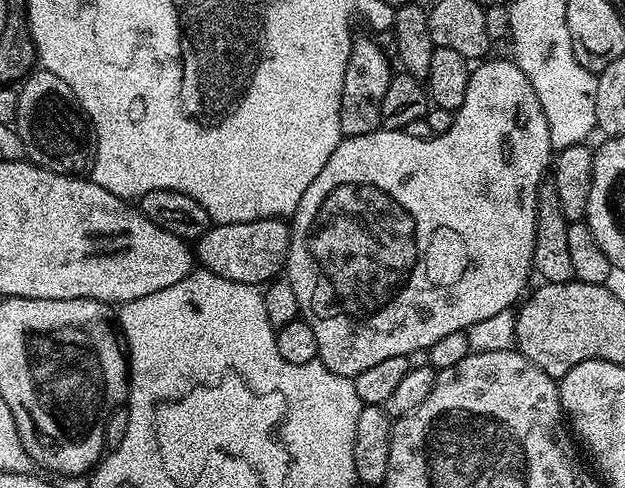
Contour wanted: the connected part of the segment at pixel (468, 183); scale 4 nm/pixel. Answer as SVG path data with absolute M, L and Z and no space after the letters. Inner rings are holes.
M485 59L471 69L466 102L456 109L450 130L434 134L428 140L414 138L407 130L385 127L381 127L379 132L343 137L334 154L330 154L326 166L322 166L318 178L314 178L306 194L302 194L302 202L298 202L296 211L291 214L292 233L286 278L290 286L294 286L300 316L308 323L310 330L314 330L314 338L318 338L319 361L334 374L355 378L362 374L362 370L386 358L407 356L419 348L429 349L448 334L463 332L474 323L511 309L525 295L529 287L528 275L531 277L534 272L532 259L538 194L553 163L554 149L550 142L550 126L546 126L546 114L542 114L542 102L538 102L538 94L534 94L530 78L522 74L515 59L492 59Z

